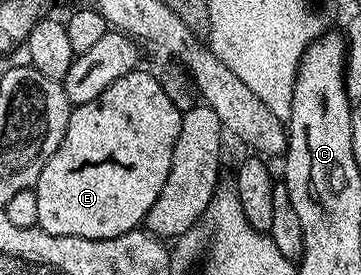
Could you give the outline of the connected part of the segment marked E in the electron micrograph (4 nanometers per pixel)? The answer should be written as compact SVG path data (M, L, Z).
M140 67L129 75L121 75L121 79L117 79L117 83L109 83L97 99L72 108L57 151L45 163L33 186L37 195L38 228L49 235L113 239L140 228L146 222L149 207L157 203L157 195L161 195L165 179L169 179L173 147L181 131L183 114L165 95L158 76L154 72L146 73L145 69Z

